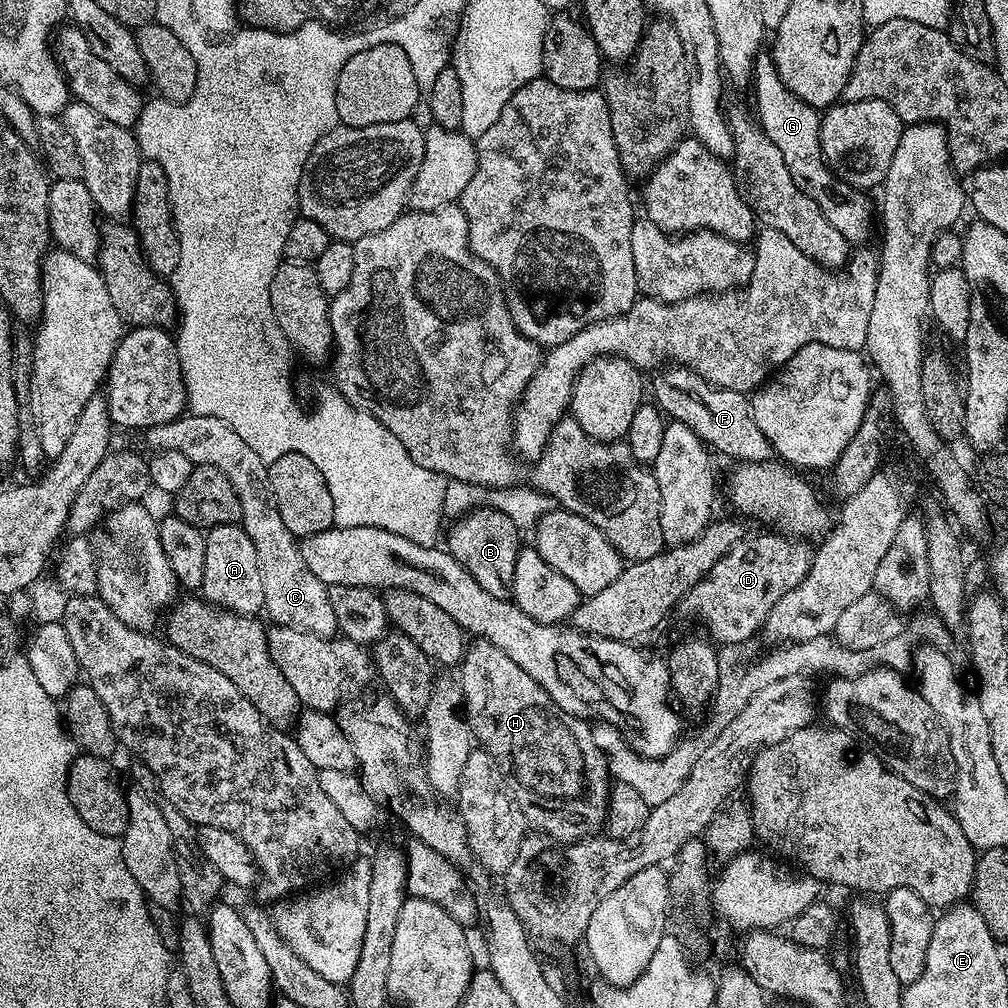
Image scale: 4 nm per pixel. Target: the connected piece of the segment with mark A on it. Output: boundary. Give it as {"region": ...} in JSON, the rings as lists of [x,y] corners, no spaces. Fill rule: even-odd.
{"region":[[[223,524],[207,529],[206,574],[204,575],[203,599],[228,612],[239,612],[241,616],[255,617],[264,606],[262,574],[258,566],[258,550],[250,542],[250,534],[240,524]]]}

